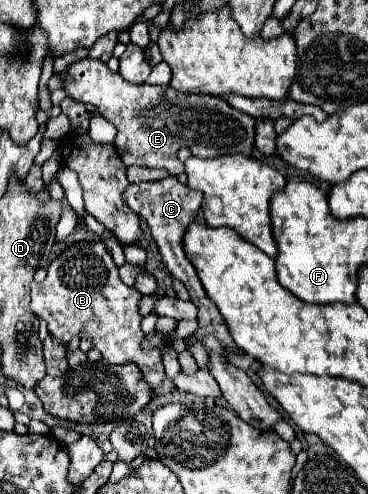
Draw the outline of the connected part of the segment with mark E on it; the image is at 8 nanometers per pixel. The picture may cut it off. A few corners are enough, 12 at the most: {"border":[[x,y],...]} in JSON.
{"border":[[95,58],[59,76],[115,124],[125,166],[181,174],[251,156],[255,118],[221,98],[131,84]]}

